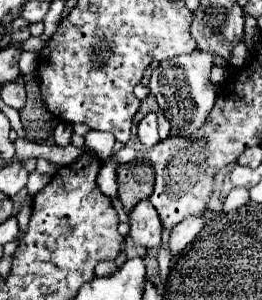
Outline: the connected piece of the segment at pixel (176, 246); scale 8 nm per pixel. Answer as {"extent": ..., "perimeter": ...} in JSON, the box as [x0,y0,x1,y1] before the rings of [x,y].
{"extent":[170,217,204,255],"perimeter":[[[186,217],[186,221],[178,223],[172,229],[172,235],[170,235],[170,251],[172,251],[172,255],[178,255],[180,251],[184,251],[186,245],[192,243],[192,239],[198,235],[202,225],[204,225],[202,217]]]}

